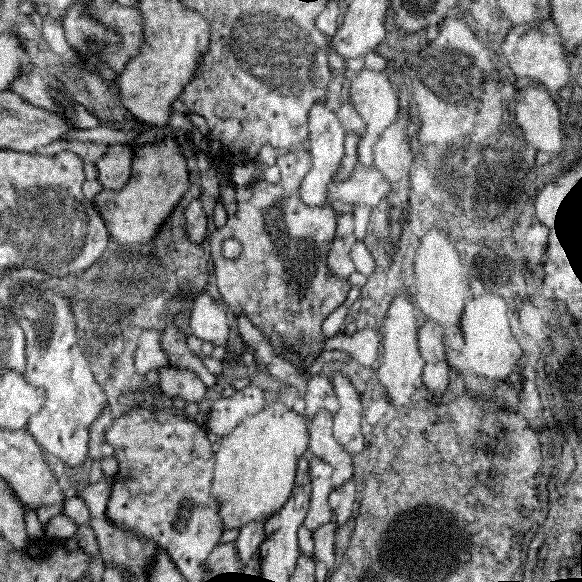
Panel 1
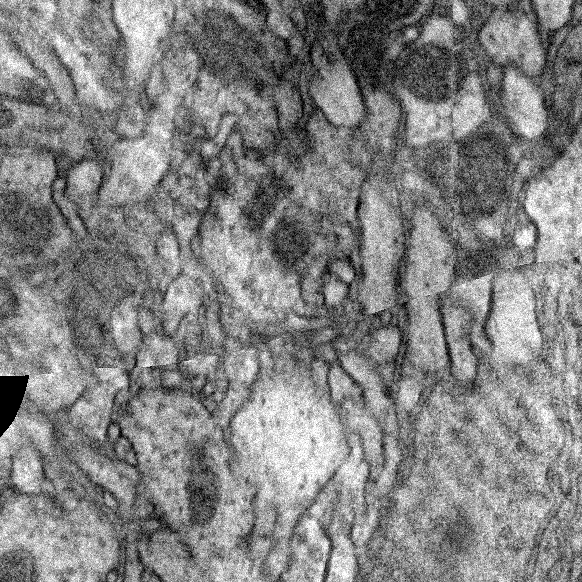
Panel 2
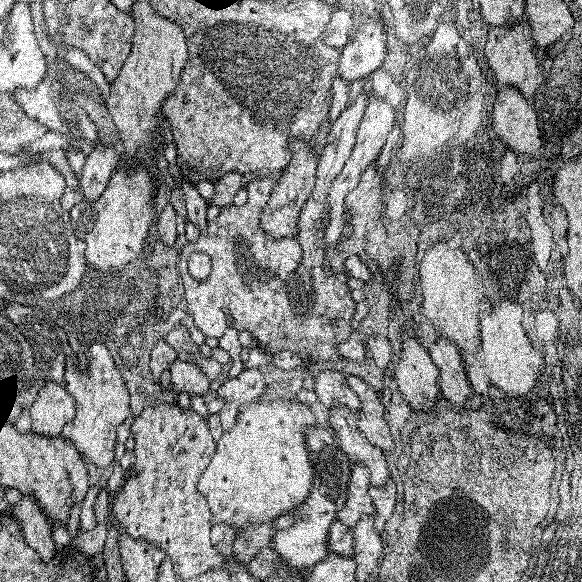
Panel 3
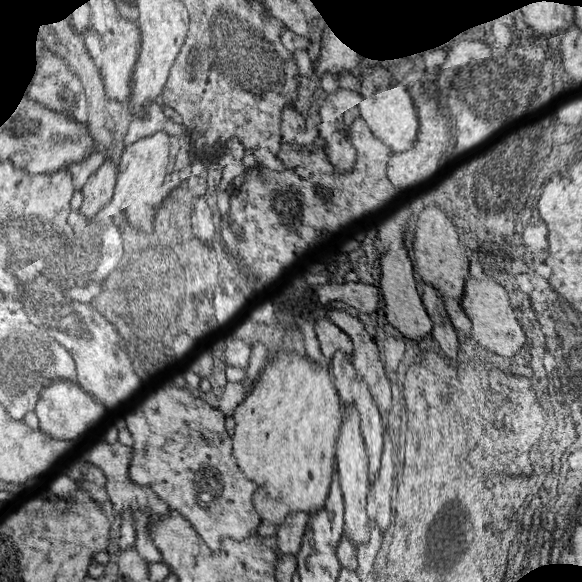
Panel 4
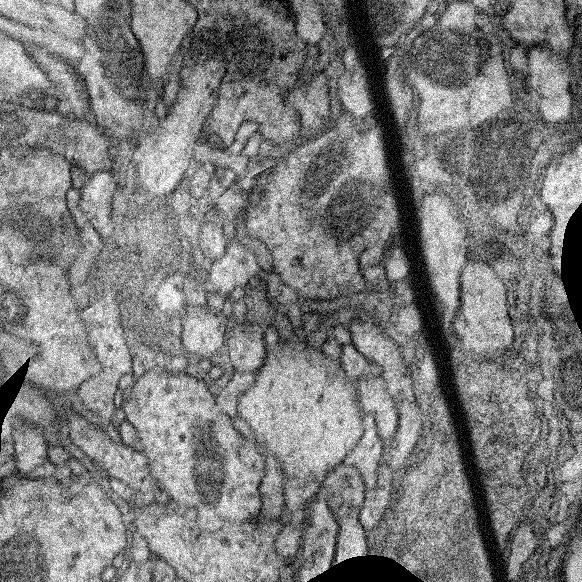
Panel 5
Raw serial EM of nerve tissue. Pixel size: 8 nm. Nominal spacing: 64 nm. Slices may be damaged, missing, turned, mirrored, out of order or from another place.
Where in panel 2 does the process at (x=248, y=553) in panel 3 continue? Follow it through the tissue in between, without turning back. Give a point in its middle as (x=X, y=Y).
(x=287, y=517)

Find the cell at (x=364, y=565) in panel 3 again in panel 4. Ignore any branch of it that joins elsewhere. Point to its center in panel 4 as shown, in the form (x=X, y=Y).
(x=367, y=555)

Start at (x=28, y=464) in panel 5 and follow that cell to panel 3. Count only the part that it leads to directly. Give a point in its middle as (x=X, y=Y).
(x=37, y=532)

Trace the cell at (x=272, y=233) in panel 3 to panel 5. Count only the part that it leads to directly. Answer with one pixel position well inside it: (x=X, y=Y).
(x=311, y=98)

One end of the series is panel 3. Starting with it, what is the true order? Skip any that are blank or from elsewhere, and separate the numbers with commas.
3, 1, 4, 2, 5

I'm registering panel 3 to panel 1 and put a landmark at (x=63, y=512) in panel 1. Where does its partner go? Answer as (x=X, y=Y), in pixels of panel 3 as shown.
(x=87, y=509)

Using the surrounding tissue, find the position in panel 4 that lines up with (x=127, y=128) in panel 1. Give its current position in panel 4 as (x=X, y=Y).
(x=120, y=135)

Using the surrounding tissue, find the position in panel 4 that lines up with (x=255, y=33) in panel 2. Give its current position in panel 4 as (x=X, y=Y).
(x=260, y=39)

